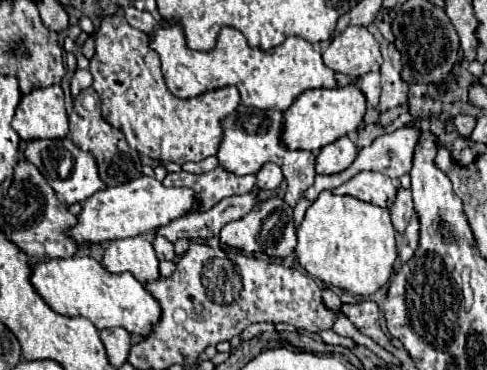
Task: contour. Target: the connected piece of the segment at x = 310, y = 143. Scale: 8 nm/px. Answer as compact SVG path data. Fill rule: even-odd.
M347 85L347 87L337 87L337 89L309 89L301 93L295 103L283 113L283 145L291 151L303 149L303 151L319 151L321 147L337 141L339 137L345 137L353 131L363 121L365 115L365 95L361 93L359 87Z

